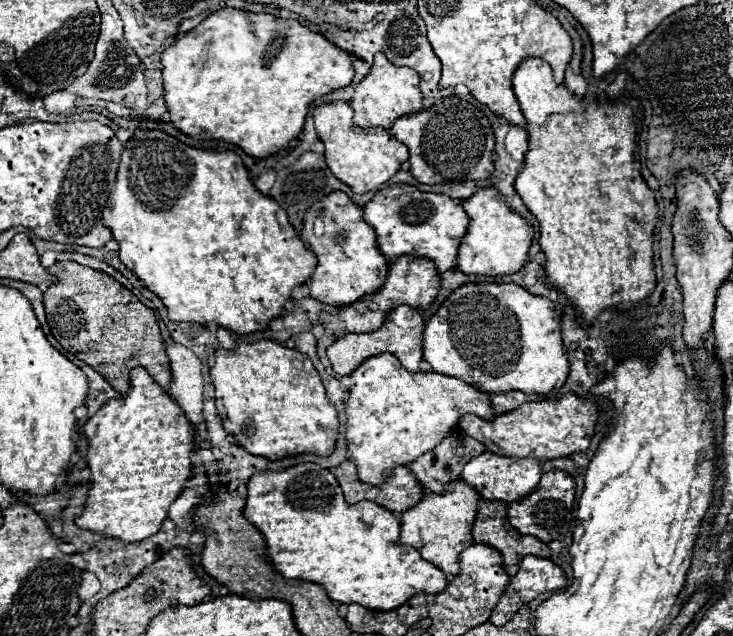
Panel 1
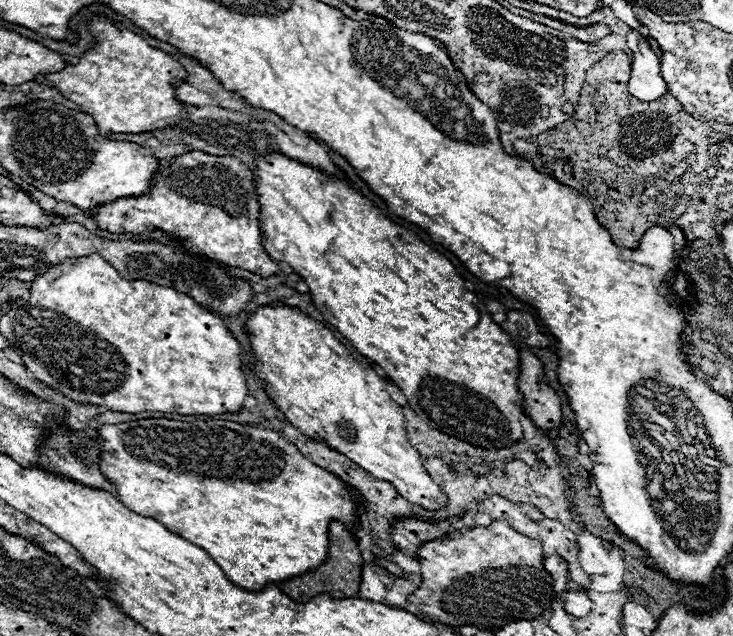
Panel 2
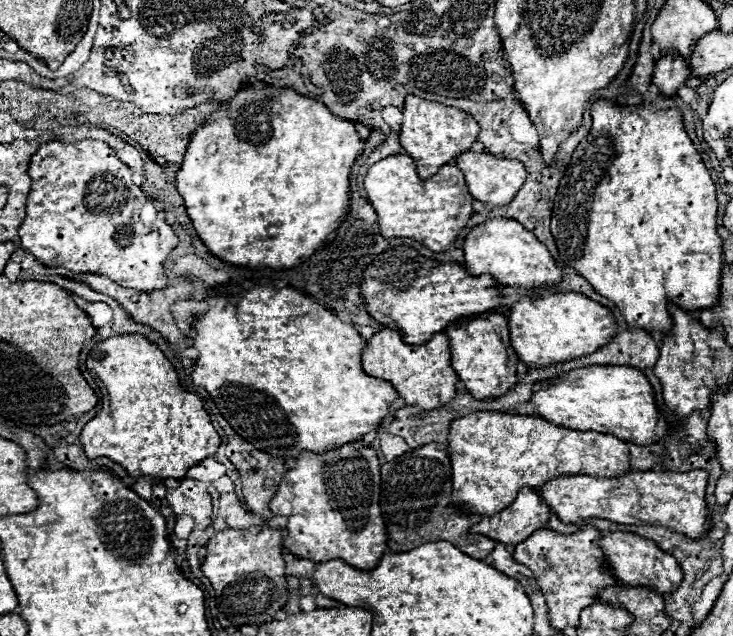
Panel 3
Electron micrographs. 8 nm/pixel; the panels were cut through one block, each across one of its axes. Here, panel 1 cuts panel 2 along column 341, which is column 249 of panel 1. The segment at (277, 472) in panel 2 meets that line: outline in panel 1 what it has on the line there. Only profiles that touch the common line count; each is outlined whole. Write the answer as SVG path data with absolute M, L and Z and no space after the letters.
M300 462L286 470L268 470L254 474L248 480L244 516L264 534L268 558L284 578L300 578L322 584L326 594L336 602L356 602L370 610L384 612L398 608L414 594L442 592L448 584L446 574L432 562L422 560L416 548L404 548L396 544L400 536L400 522L394 512L388 512L374 502L358 502L354 506L348 506L344 502L342 488L338 486L332 472L318 464Z

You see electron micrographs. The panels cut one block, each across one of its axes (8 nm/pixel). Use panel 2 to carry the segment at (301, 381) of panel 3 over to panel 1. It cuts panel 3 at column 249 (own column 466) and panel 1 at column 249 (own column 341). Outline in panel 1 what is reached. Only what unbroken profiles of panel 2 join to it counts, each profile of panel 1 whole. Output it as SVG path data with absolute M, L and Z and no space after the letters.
M136 130L134 136L124 144L120 166L116 172L116 182L112 186L112 192L108 196L108 204L102 212L102 222L108 226L114 234L114 240L120 244L120 260L140 278L144 280L144 286L152 290L166 306L168 318L174 322L198 322L204 326L216 324L224 326L228 330L234 330L236 334L250 334L266 330L270 320L276 316L282 316L284 304L290 300L290 294L296 286L304 284L314 268L316 268L316 256L304 246L304 242L298 238L296 230L292 228L288 214L276 204L270 196L264 196L254 188L254 184L248 178L248 170L242 164L242 158L234 154L232 150L204 150L204 148L192 148L180 142L178 138L162 132L162 130Z

